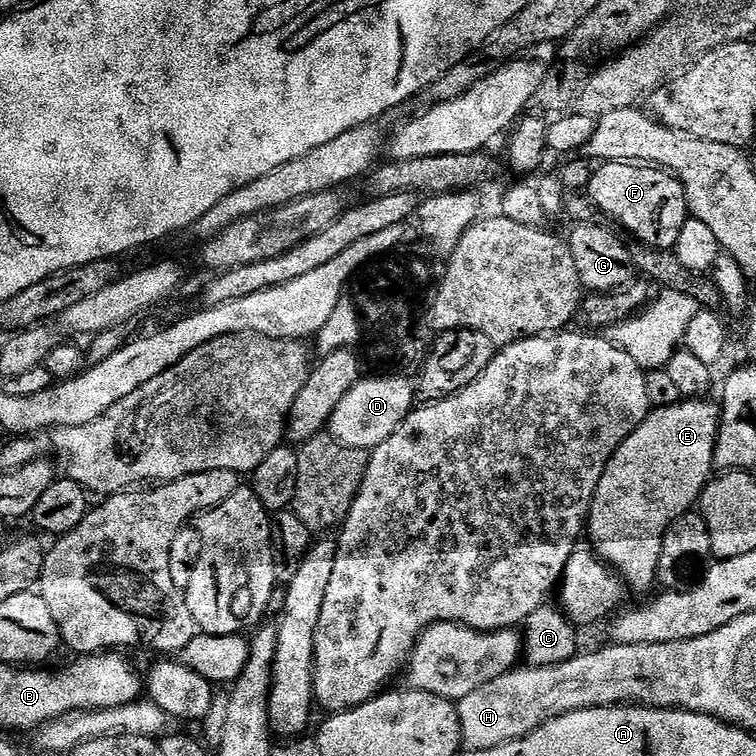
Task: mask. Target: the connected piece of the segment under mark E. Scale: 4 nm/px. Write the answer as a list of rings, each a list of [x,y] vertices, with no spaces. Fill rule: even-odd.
[[[707,399],[684,400],[669,408],[658,408],[649,412],[637,426],[634,434],[618,446],[610,458],[598,490],[588,512],[587,535],[592,535],[591,547],[605,564],[619,572],[621,580],[629,589],[651,593],[657,583],[659,556],[662,554],[663,536],[667,528],[682,514],[693,511],[708,481],[714,472],[712,455],[716,449],[716,432],[720,428],[720,413],[717,405],[707,404]]]

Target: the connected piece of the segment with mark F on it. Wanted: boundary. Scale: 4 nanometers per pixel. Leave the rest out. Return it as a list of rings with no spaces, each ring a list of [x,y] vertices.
[[[604,162],[592,173],[586,193],[605,217],[613,216],[635,239],[650,248],[675,249],[682,226],[690,219],[688,199],[684,187],[671,172],[655,166],[641,166],[636,162]]]

